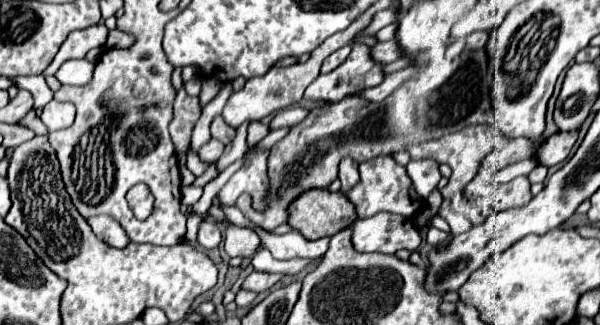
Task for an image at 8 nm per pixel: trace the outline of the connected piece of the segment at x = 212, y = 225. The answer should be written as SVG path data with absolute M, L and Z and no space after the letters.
M203 221L199 225L199 233L197 233L197 243L203 249L213 249L221 243L221 229L215 221Z

